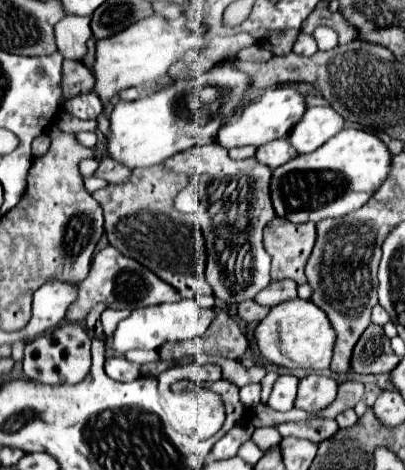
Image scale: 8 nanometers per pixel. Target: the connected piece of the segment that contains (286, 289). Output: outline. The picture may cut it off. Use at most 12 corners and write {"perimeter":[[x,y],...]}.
{"perimeter":[[293,279],[273,281],[255,301],[273,307],[297,297]]}

